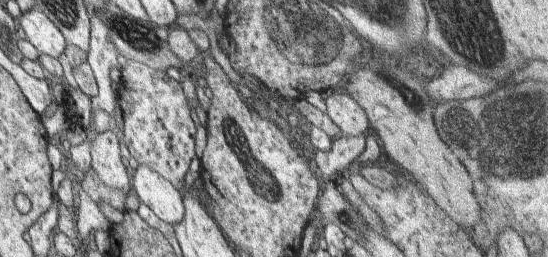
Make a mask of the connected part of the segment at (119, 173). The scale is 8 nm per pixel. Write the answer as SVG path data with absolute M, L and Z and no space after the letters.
M115 131L105 132L98 135L91 147L92 170L100 181L110 187L121 189L127 194L132 192L128 171L120 156L119 139Z

